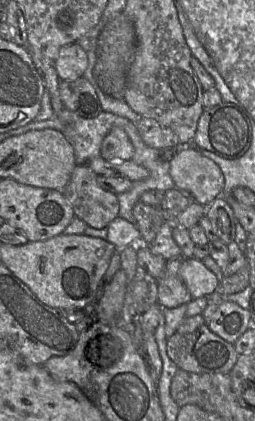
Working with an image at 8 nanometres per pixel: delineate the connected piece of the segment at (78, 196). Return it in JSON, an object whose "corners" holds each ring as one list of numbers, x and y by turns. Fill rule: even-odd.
{"corners":[[88,164,75,167,61,192,71,205,74,216,90,227,107,228,119,216,118,196,98,185,97,174]]}

